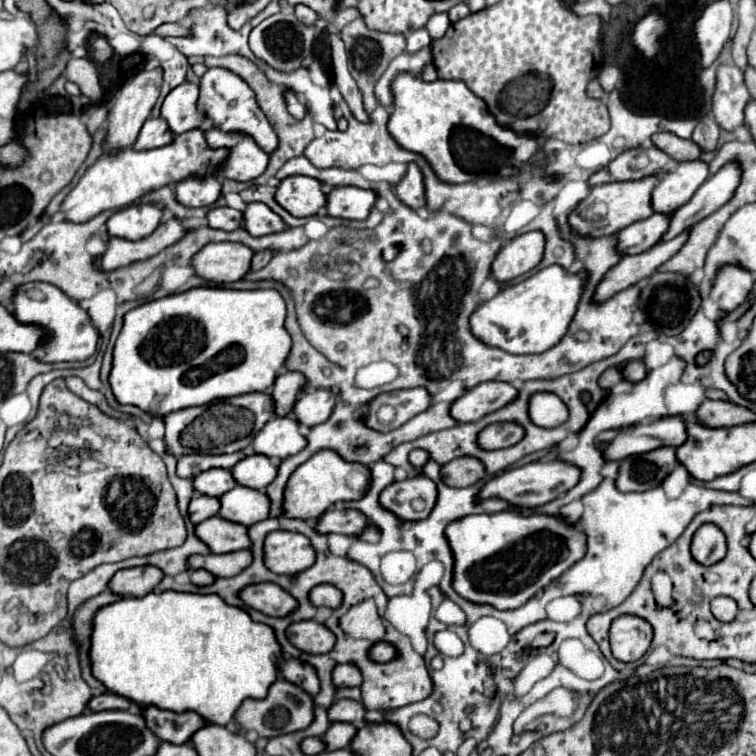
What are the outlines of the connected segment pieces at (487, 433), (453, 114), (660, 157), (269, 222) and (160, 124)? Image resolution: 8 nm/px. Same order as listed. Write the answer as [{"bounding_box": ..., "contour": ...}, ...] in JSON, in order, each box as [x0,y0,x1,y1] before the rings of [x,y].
[{"bounding_box":[478,422,524,450],"contour":[[[498,422],[486,426],[480,436],[478,444],[484,450],[500,450],[500,448],[510,448],[518,444],[524,438],[524,428],[516,422]]]},{"bounding_box":[390,72,538,182],"contour":[[[402,72],[392,80],[392,96],[394,112],[390,116],[390,134],[402,148],[422,154],[444,182],[516,176],[538,150],[534,136],[518,136],[510,128],[498,126],[484,100],[460,80],[438,78],[426,82],[420,76]]]},{"bounding_box":[588,146,668,186],"contour":[[[656,146],[650,148],[630,148],[616,156],[608,166],[596,172],[588,182],[590,186],[606,184],[606,182],[620,182],[620,180],[640,180],[644,176],[662,176],[666,172],[668,156],[658,150]]]},{"bounding_box":[244,202,288,236],"contour":[[[262,202],[248,204],[248,208],[244,210],[244,220],[246,220],[244,228],[252,236],[266,236],[266,234],[282,232],[284,228],[288,228],[284,224],[284,220],[276,212],[272,212],[266,204],[262,204]]]},{"bounding_box":[134,118,174,150],"contour":[[[148,118],[140,130],[140,136],[134,144],[136,150],[152,150],[160,146],[172,144],[174,134],[168,128],[168,122],[164,118]]]}]

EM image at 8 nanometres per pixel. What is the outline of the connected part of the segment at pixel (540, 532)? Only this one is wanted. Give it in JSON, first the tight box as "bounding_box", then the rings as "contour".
{"bounding_box":[446,510,586,610],"contour":[[[504,510],[496,514],[470,514],[454,520],[446,528],[446,538],[454,552],[454,590],[472,602],[490,604],[498,610],[512,610],[536,596],[546,584],[556,580],[574,562],[584,558],[586,536],[576,524],[568,524],[562,516],[530,514],[524,516],[518,510]]]}

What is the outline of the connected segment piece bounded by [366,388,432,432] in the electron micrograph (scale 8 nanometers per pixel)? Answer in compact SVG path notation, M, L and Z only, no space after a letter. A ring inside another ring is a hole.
M410 388L410 390L396 390L396 392L386 392L376 396L370 404L368 404L368 412L366 412L366 424L378 432L388 432L394 430L398 426L402 426L404 422L408 422L410 418L414 418L416 414L428 410L432 404L432 396L428 396L426 388ZM382 406L394 406L396 416L392 420L392 424L382 424L376 418L378 408Z

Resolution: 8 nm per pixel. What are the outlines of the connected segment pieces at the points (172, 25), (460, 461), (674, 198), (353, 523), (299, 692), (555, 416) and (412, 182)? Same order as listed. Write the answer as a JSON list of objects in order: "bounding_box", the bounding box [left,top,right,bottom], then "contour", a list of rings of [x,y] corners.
[{"bounding_box":[154,22,188,36],"contour":[[[168,22],[160,24],[160,28],[154,30],[158,36],[188,36],[188,28],[182,26],[180,22]]]},{"bounding_box":[442,456,486,486],"contour":[[[472,456],[456,458],[442,466],[442,480],[448,486],[472,486],[478,480],[486,478],[486,468],[480,460]]]},{"bounding_box":[652,158,708,214],"contour":[[[700,158],[678,162],[676,170],[666,172],[652,192],[654,212],[672,214],[694,196],[694,192],[708,176],[708,164]]]},{"bounding_box":[316,508,368,536],"contour":[[[330,508],[324,512],[316,524],[316,532],[320,534],[344,534],[344,536],[360,536],[368,528],[368,518],[360,510],[346,508]]]},{"bounding_box":[234,676,314,738],"contour":[[[278,676],[278,680],[270,686],[268,696],[264,700],[244,700],[242,706],[238,708],[234,720],[244,730],[256,730],[258,736],[274,738],[274,736],[282,736],[282,734],[290,734],[290,732],[308,728],[314,720],[314,702],[312,702],[312,696],[308,692],[304,692],[300,686]]]},{"bounding_box":[530,392,568,428],"contour":[[[538,392],[530,398],[530,418],[536,426],[556,428],[568,420],[568,406],[552,392]]]},{"bounding_box":[396,164,426,208],"contour":[[[410,164],[406,176],[396,184],[396,194],[402,204],[408,208],[424,208],[426,206],[426,194],[424,194],[424,176],[418,168],[418,164]]]}]

